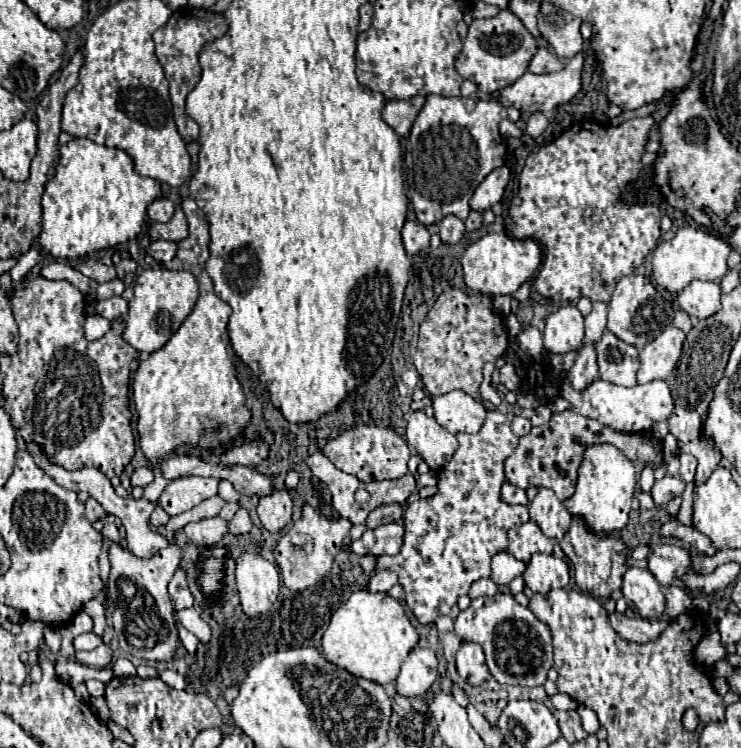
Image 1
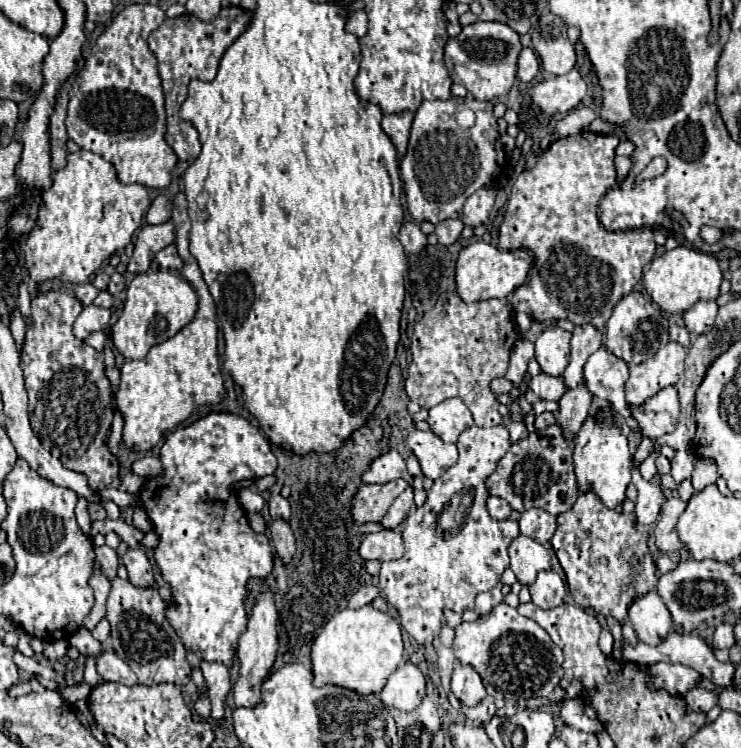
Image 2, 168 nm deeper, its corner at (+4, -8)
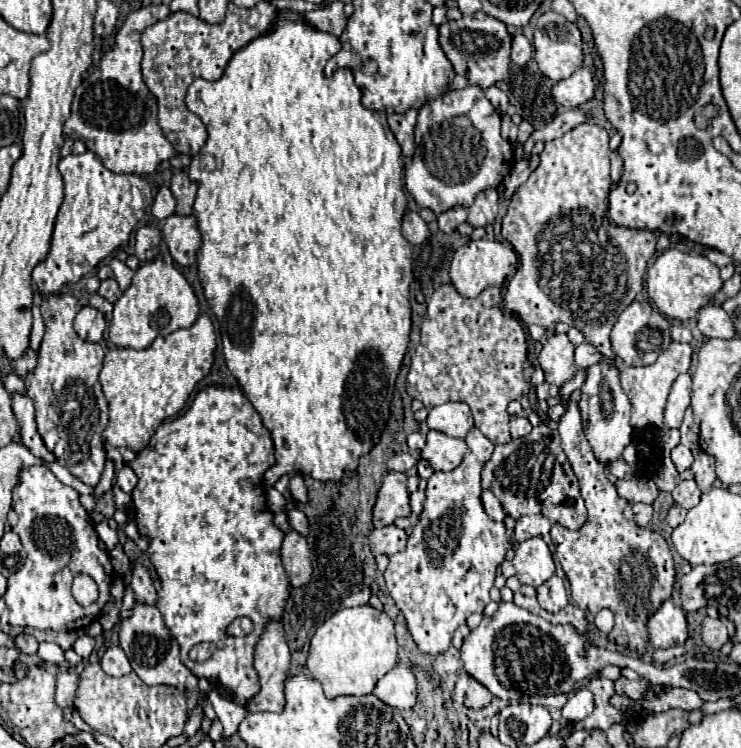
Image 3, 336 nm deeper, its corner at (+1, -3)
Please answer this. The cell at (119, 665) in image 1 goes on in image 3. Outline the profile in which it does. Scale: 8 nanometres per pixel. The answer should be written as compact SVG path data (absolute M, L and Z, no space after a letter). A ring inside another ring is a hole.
M108 648L100 660L100 666L102 670L108 674L108 676L126 676L132 672L132 666L126 658L126 654L122 652L122 648Z

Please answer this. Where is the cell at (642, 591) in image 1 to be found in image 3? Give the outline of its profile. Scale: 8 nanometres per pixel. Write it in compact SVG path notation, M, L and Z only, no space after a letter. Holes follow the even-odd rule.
M672 598L664 600L660 610L648 618L648 638L654 648L670 648L674 644L684 644L688 638L686 612L678 608Z

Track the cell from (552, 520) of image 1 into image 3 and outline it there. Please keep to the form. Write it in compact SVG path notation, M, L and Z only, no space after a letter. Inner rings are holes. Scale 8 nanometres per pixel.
M534 514L534 516L524 516L524 518L518 518L516 522L516 542L522 542L522 540L528 540L528 538L534 538L534 536L544 536L548 534L552 528L552 522L548 518L544 518L544 514Z

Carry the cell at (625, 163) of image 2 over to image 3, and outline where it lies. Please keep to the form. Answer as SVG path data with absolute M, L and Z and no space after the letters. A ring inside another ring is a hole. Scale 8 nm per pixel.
M617 150L611 151L610 153L610 176L612 181L617 184L622 176L622 158L618 154Z

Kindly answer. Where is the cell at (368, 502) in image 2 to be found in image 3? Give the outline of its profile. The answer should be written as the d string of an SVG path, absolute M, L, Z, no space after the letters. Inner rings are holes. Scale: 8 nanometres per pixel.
M388 472L378 490L378 498L372 510L372 522L376 528L392 524L400 516L410 514L408 492L406 492L406 474Z

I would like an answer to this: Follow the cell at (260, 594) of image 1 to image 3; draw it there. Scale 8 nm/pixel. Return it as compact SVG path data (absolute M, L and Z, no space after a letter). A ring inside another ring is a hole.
M268 620L266 628L256 642L254 648L254 668L258 672L258 684L260 690L246 702L248 712L280 712L284 708L284 680L288 678L288 668L290 668L290 650L288 650L288 640L286 632L280 620Z

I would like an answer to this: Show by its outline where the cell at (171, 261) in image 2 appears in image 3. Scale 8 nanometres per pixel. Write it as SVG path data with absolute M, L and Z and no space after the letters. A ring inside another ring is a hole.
M178 214L168 216L162 228L162 234L172 258L178 264L182 266L194 264L196 252L202 244L194 216L178 216Z

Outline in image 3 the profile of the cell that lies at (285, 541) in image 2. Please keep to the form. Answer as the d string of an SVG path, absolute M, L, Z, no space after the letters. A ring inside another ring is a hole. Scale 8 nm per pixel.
M290 530L284 536L280 554L282 554L282 564L286 568L290 584L294 588L300 588L302 584L308 584L310 576L312 576L312 562L310 562L310 552L308 552L306 538L302 534L298 534L296 530Z

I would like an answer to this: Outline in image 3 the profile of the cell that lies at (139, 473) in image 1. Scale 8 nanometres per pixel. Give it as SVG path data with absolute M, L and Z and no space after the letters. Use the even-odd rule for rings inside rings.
M124 466L124 468L118 470L118 474L116 474L116 482L118 482L118 486L120 486L124 492L130 494L130 492L134 490L138 478L136 478L136 474L134 474L134 470L132 470L130 466Z

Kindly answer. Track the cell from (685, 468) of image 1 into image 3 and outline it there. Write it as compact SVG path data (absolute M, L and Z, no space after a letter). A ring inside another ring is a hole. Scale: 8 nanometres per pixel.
M678 444L674 450L672 450L672 462L676 464L676 468L678 468L678 472L684 472L684 470L688 470L690 466L692 466L692 452L690 452L690 448L686 448L686 446L682 446L682 444Z

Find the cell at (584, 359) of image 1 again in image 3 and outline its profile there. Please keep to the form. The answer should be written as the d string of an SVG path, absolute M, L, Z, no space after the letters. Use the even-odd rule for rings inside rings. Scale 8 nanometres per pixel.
M576 400L568 402L564 416L558 422L558 432L572 470L580 480L582 498L588 508L586 524L580 530L568 530L560 524L554 524L550 530L556 556L570 582L572 600L592 614L602 608L610 608L616 624L608 638L628 650L644 652L644 644L648 640L646 620L666 598L672 596L676 584L670 548L660 534L636 526L630 504L616 492L616 486L606 476L606 468L594 458L588 440L584 438Z

